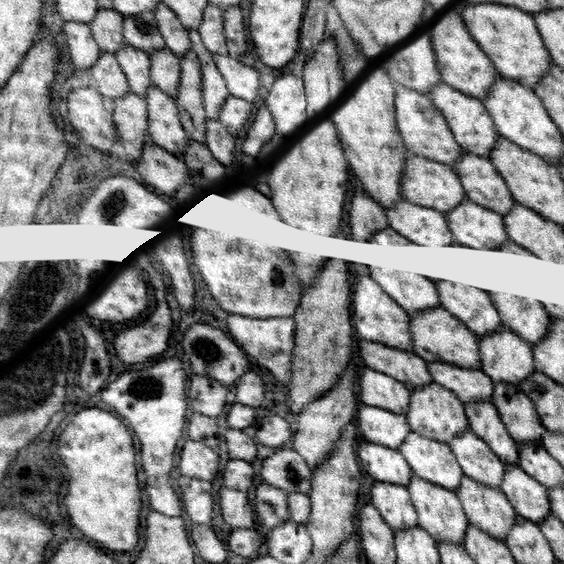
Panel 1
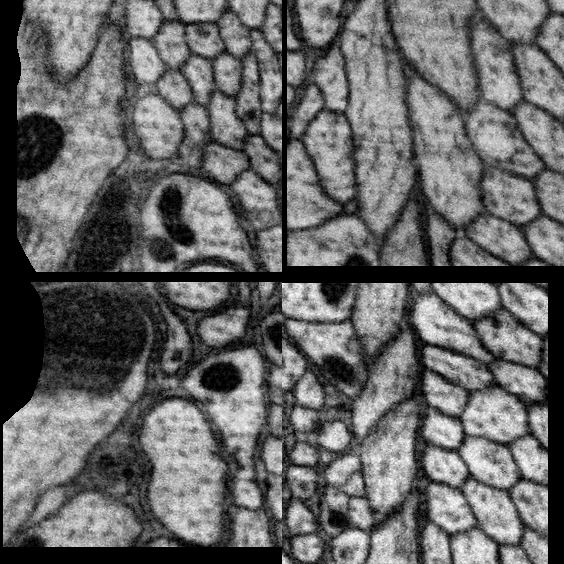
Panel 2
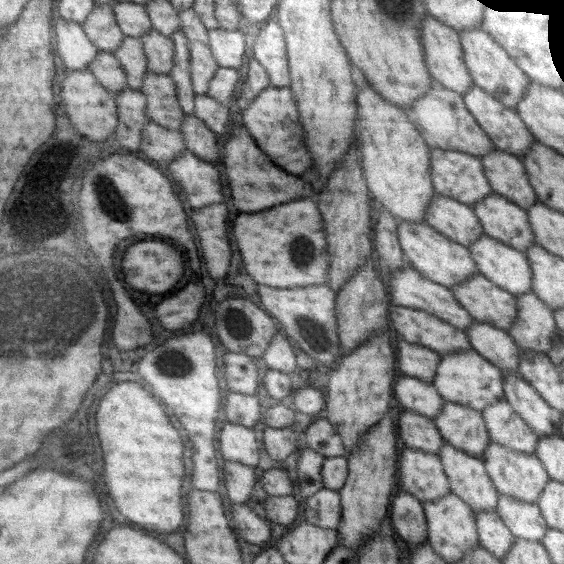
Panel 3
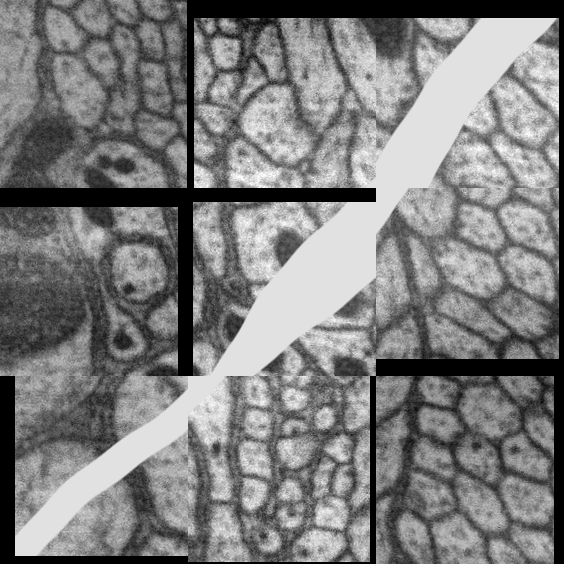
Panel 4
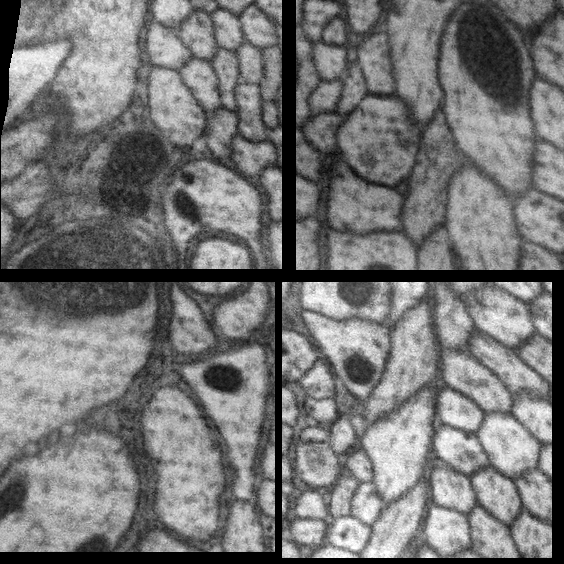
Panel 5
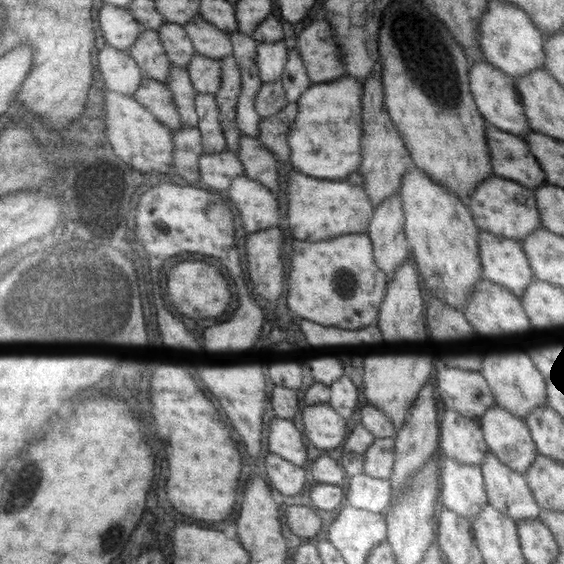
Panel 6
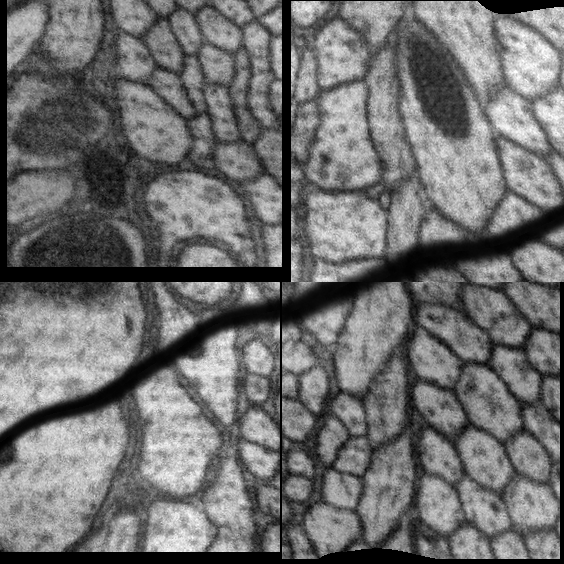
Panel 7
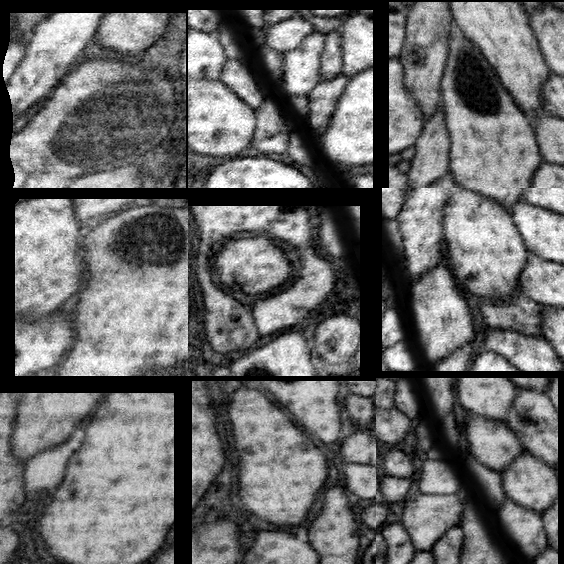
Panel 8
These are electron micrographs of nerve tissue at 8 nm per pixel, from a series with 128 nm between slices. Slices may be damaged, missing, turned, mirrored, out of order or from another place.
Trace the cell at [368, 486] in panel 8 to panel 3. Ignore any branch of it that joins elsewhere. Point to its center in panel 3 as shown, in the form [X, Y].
[239, 480]

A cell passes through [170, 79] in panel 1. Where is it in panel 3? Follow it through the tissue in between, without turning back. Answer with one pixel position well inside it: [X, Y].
[159, 50]

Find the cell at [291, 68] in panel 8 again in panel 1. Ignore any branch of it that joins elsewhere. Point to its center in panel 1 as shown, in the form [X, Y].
[243, 83]

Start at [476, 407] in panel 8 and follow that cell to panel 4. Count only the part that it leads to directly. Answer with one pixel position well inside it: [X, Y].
[436, 390]

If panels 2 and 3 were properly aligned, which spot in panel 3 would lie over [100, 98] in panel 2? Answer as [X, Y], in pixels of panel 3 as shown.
[22, 79]

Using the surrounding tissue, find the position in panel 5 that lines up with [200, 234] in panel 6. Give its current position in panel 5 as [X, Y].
[239, 216]

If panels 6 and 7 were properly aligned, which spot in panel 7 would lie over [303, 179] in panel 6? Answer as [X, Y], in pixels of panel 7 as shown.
[307, 191]

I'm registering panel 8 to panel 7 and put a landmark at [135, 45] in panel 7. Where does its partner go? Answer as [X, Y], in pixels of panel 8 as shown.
[192, 34]

